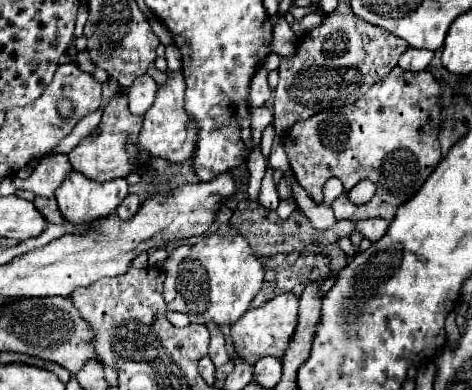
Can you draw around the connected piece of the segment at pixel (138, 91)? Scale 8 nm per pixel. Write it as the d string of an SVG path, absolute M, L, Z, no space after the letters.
M143 74L139 76L131 88L127 90L127 96L129 96L129 110L137 116L143 116L149 106L153 104L155 100L155 94L157 94L157 84L155 80L149 76L149 74Z

